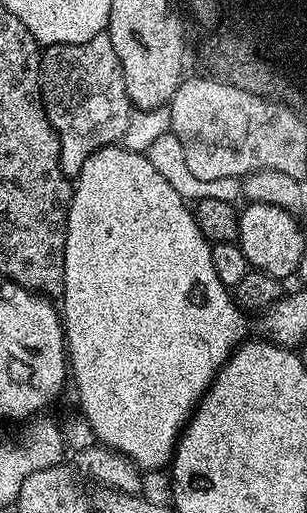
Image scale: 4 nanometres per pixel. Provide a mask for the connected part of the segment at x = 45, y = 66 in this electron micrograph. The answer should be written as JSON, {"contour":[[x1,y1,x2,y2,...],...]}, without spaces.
{"contour":[[107,33,93,36,87,43,48,45,42,51,39,63,39,91,43,93,43,107,49,116,49,124,53,124,59,137,59,167,67,178,78,178,81,168,85,168,85,160,89,160,93,152,124,141,133,107,125,88,121,60,117,60,113,40]]}

